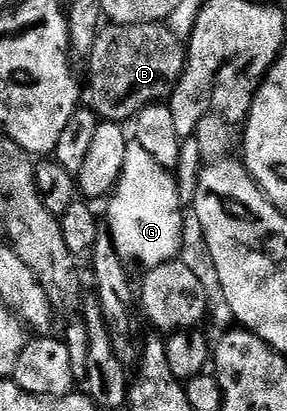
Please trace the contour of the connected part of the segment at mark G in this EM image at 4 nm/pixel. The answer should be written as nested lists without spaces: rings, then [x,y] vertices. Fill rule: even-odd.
[[[133,140],[127,143],[125,168],[121,168],[119,182],[107,204],[106,229],[117,252],[128,263],[136,262],[142,268],[150,268],[180,257],[185,206],[179,201],[176,177],[161,168],[161,164]]]

